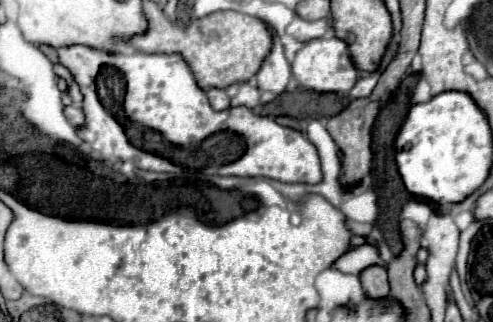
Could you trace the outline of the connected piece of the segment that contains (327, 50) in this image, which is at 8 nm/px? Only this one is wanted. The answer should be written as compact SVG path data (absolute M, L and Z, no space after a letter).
M322 37L322 39L312 39L308 41L294 57L292 61L292 73L298 79L298 83L304 89L312 89L318 93L350 93L350 89L356 85L360 73L352 63L350 57L350 49L346 45L346 41L338 39L338 37Z

